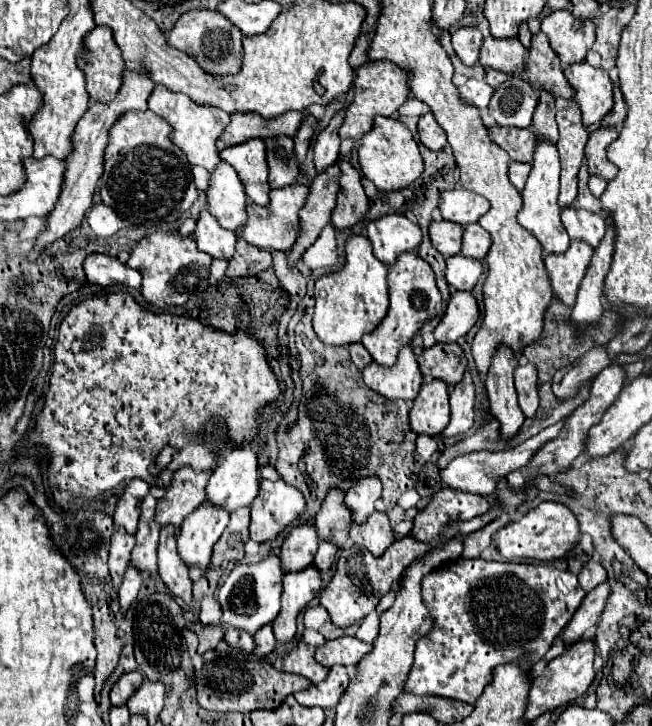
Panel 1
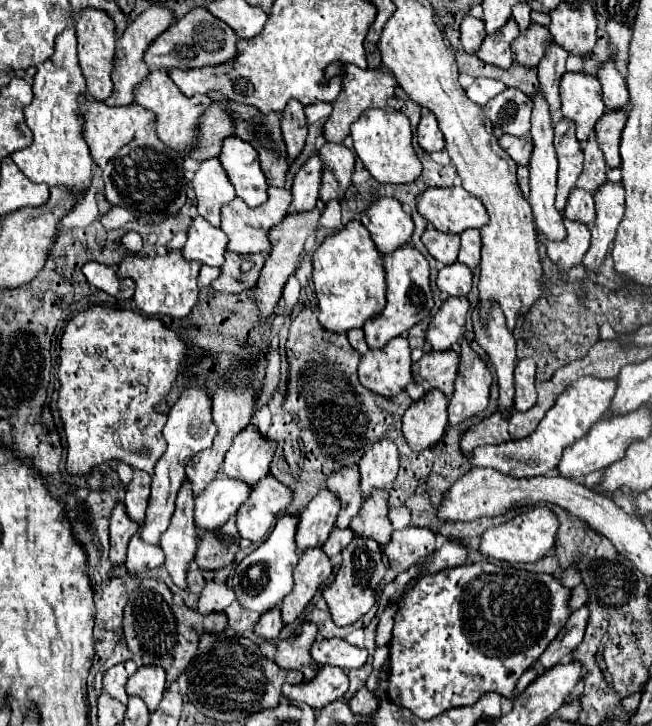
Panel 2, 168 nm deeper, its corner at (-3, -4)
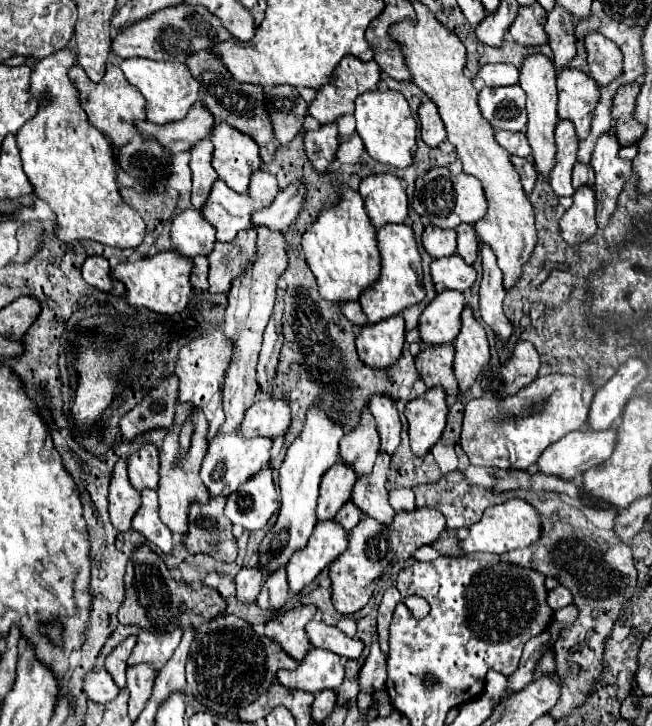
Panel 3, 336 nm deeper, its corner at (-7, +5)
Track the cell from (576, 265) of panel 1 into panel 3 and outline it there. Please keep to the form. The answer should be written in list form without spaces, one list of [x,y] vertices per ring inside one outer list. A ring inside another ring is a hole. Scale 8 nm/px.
[[[579,188],[573,194],[573,206],[559,220],[559,234],[567,244],[583,244],[595,232],[595,194],[591,188]]]

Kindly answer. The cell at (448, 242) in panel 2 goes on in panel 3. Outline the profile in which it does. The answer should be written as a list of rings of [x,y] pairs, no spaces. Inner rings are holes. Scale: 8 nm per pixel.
[[[427,226],[423,232],[423,246],[433,258],[443,258],[455,254],[455,230],[443,230],[435,226]]]

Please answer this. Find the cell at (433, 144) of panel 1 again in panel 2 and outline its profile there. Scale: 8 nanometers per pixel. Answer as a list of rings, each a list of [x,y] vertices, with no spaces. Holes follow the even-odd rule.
[[[423,113],[419,125],[417,125],[417,141],[423,151],[433,153],[433,151],[443,151],[445,139],[443,133],[437,127],[437,119],[433,113]]]

